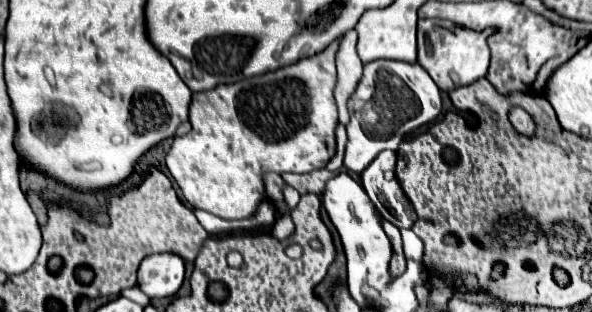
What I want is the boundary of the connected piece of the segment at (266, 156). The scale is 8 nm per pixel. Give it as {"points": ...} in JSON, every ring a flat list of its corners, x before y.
{"points":[[339,36,323,52,311,58,303,58,275,72,245,78,235,84,221,84,213,90,193,94,189,104,191,130,185,136,175,136,173,146,165,158,171,176,175,178,185,200,193,208,207,210,225,220,249,218,257,212,259,204,267,200,263,174,267,172,305,174,327,166,327,162,335,156,337,146,335,128,339,120,337,120,337,104,333,100,333,88,337,84,335,54,337,44,341,44,341,40,343,36]]}

